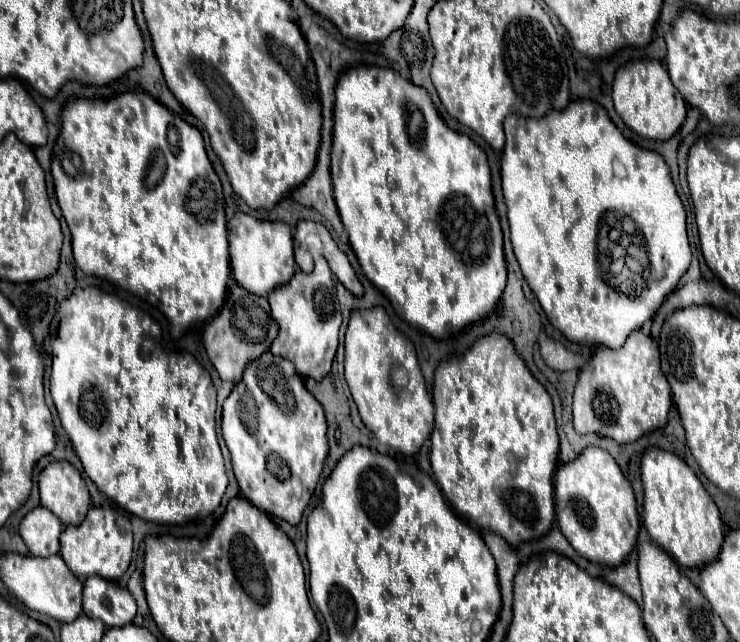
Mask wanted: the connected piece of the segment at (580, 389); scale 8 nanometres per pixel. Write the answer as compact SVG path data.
M636 330L620 350L606 346L598 348L592 360L580 370L572 400L572 420L574 430L580 434L594 432L612 438L618 444L628 444L646 432L664 428L670 408L672 394L670 384L660 370L658 346L642 330Z

